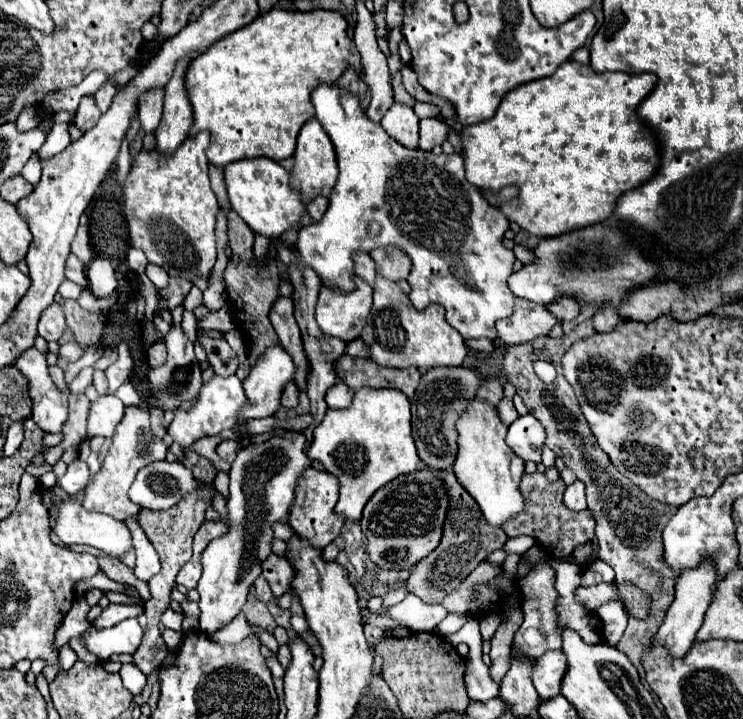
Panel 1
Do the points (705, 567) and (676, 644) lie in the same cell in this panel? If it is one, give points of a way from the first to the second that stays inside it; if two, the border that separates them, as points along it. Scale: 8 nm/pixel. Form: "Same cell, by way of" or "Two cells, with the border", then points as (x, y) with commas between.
Same cell, by way of (678, 637)

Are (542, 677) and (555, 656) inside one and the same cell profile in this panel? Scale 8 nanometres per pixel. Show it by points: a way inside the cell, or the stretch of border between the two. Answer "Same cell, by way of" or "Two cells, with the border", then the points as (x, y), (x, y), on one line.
Same cell, by way of (547, 668)

